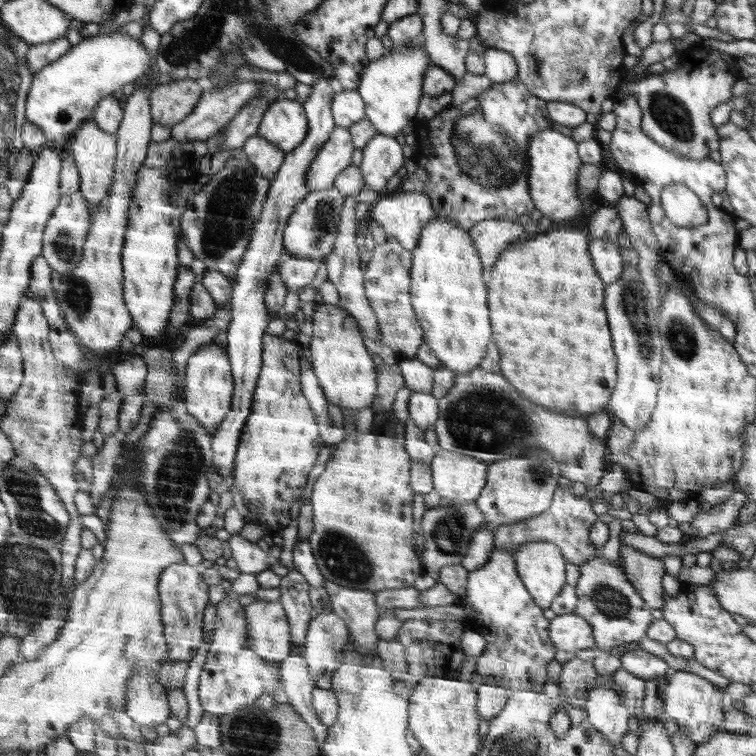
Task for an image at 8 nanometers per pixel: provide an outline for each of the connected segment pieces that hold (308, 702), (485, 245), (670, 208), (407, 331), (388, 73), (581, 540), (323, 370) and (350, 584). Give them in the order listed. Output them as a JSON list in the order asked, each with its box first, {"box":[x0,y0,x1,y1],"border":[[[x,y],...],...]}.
[{"box":[278,645,329,748],"border":[[[291,645],[291,654],[279,664],[278,672],[281,688],[288,698],[287,702],[292,704],[292,708],[311,725],[322,748],[329,728],[320,722],[314,710],[312,697],[316,687],[315,679],[309,674],[308,663],[298,645]]]},{"box":[468,219,524,280],"border":[[[506,219],[483,220],[476,223],[468,231],[472,235],[480,260],[484,267],[484,280],[490,280],[490,272],[499,256],[512,244],[516,238],[524,234],[524,228],[518,222],[508,222]]]},{"box":[661,184,703,227],"border":[[[684,184],[664,186],[661,201],[668,221],[680,227],[696,226],[703,218],[701,200]]]},{"box":[363,237,426,362],"border":[[[388,237],[384,244],[375,245],[371,252],[372,258],[363,270],[363,285],[370,307],[378,317],[381,342],[396,353],[398,362],[413,359],[419,353],[421,345],[426,343],[426,337],[411,305],[412,250]]]},{"box":[356,45,428,137],"border":[[[396,45],[382,58],[369,61],[362,73],[356,90],[365,104],[366,119],[377,130],[377,134],[396,137],[416,114],[420,94],[424,90],[424,75],[427,74],[428,52],[423,45]]]},{"box":[494,487,599,565],"border":[[[567,487],[555,491],[555,499],[542,515],[494,528],[494,549],[515,553],[524,543],[548,541],[558,545],[568,562],[582,565],[599,554],[599,549],[591,542],[591,527],[598,517],[592,502],[585,496],[570,493]]]},{"box":[308,303,376,414],"border":[[[328,303],[315,305],[308,350],[312,369],[328,403],[350,414],[368,409],[376,398],[376,368],[364,346],[356,319],[346,309]]]},{"box":[308,424,422,592],"border":[[[400,424],[400,434],[392,436],[392,434],[374,434],[371,432],[347,433],[346,438],[342,442],[334,446],[334,454],[332,460],[326,464],[326,470],[318,476],[318,480],[314,482],[312,488],[312,496],[310,503],[312,504],[312,532],[308,538],[314,558],[316,559],[318,568],[325,580],[330,580],[338,586],[344,588],[354,588],[354,590],[370,590],[370,592],[380,592],[384,589],[408,588],[413,586],[414,580],[422,574],[422,562],[418,558],[418,554],[414,552],[414,544],[412,544],[412,488],[408,484],[408,474],[410,473],[410,454],[407,449],[404,450],[404,425]]]}]

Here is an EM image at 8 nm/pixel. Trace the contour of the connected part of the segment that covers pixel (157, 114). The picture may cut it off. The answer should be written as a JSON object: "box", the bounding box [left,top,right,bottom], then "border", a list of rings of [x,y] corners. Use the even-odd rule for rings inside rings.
{"box":[149,80,205,129],"border":[[[196,80],[156,85],[149,91],[152,124],[162,124],[171,129],[192,112],[205,88],[204,83]]]}

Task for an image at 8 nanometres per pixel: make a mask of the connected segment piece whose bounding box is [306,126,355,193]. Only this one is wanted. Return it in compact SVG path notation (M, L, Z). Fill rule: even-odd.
M334 128L329 140L308 167L306 186L309 193L332 188L336 177L346 166L350 166L350 158L355 148L351 139L348 128Z

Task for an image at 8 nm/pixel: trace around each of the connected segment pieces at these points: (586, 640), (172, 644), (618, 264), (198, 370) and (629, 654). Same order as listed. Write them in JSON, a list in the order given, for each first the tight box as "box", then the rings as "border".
[{"box":[548,613,595,652],"border":[[[576,613],[556,615],[548,628],[552,644],[556,650],[576,652],[586,648],[595,649],[595,637],[588,622]]]},{"box":[159,563,208,662],"border":[[[187,563],[172,564],[164,572],[160,582],[159,599],[164,600],[163,636],[168,636],[168,658],[172,661],[186,662],[205,642],[202,638],[202,612],[208,606],[208,584],[202,580],[196,566]]]},{"box":[591,240,625,284],"border":[[[592,240],[591,253],[595,268],[599,271],[599,276],[603,278],[604,284],[612,284],[622,276],[622,268],[625,264],[619,245]]]},{"box":[184,340,234,433],"border":[[[211,340],[210,344],[204,344],[200,347],[188,360],[185,385],[184,404],[187,414],[195,417],[209,433],[215,433],[220,422],[224,420],[230,410],[232,386],[234,386],[230,364],[226,358],[226,350],[220,350],[218,346],[214,346],[214,342]]]},{"box":[620,649,669,679],"border":[[[641,649],[626,651],[620,656],[621,668],[638,678],[653,679],[666,674],[669,667],[664,659]]]}]

